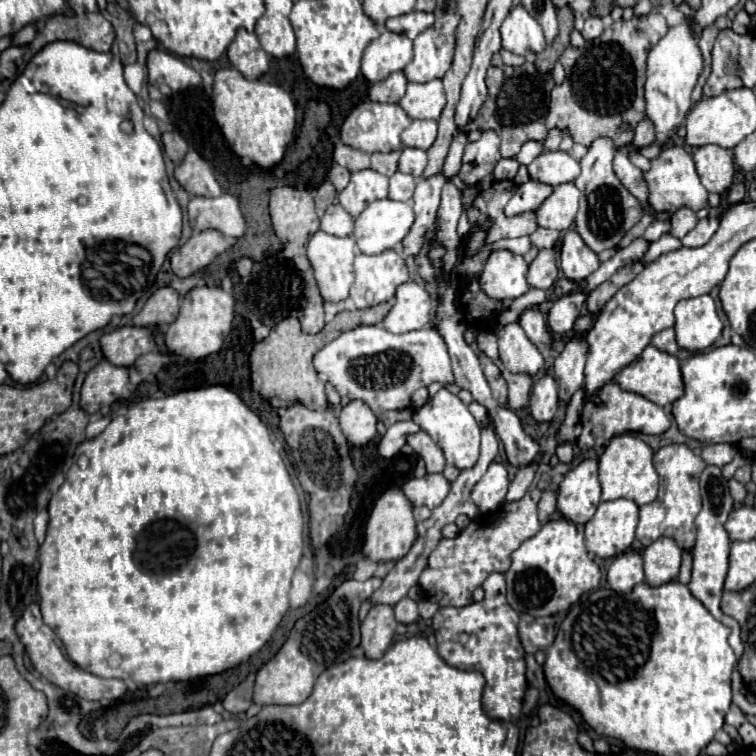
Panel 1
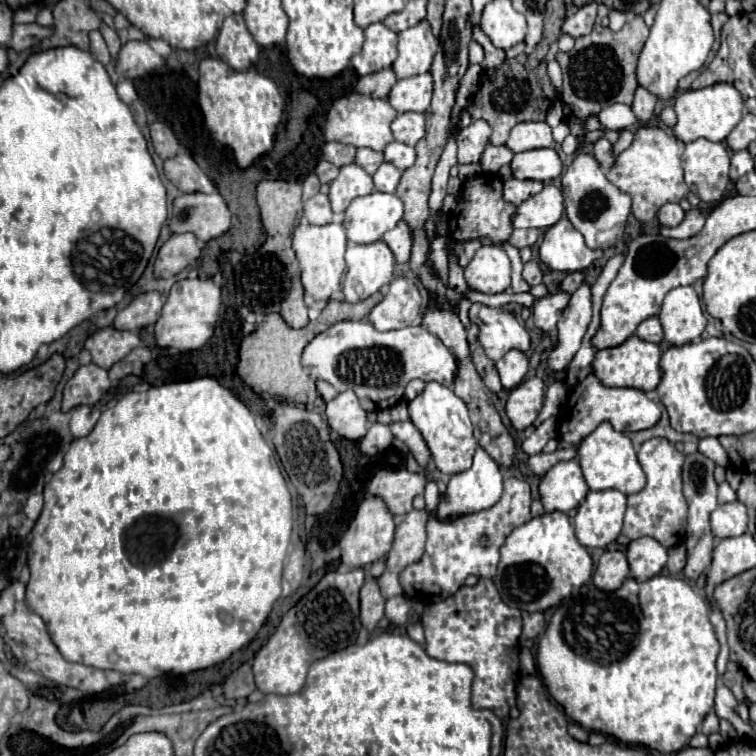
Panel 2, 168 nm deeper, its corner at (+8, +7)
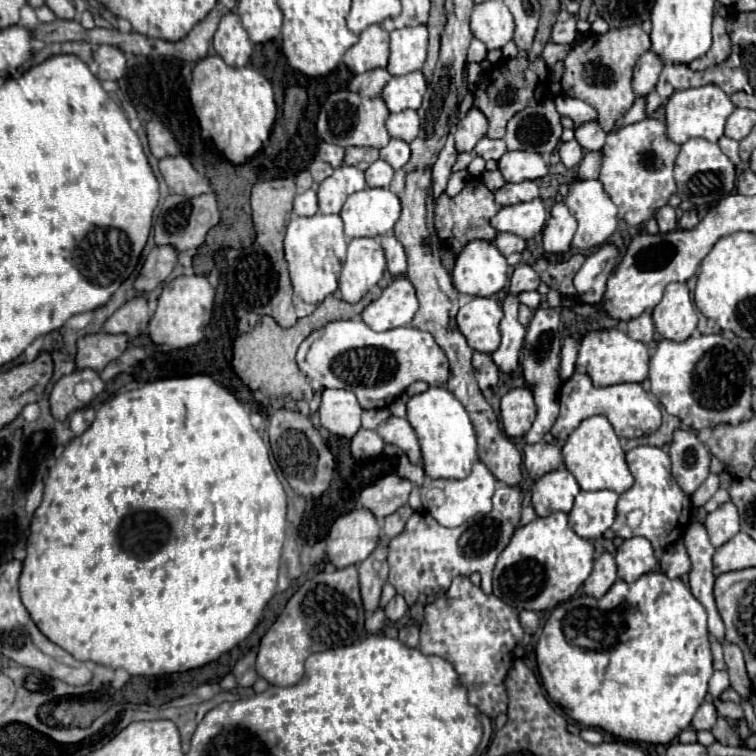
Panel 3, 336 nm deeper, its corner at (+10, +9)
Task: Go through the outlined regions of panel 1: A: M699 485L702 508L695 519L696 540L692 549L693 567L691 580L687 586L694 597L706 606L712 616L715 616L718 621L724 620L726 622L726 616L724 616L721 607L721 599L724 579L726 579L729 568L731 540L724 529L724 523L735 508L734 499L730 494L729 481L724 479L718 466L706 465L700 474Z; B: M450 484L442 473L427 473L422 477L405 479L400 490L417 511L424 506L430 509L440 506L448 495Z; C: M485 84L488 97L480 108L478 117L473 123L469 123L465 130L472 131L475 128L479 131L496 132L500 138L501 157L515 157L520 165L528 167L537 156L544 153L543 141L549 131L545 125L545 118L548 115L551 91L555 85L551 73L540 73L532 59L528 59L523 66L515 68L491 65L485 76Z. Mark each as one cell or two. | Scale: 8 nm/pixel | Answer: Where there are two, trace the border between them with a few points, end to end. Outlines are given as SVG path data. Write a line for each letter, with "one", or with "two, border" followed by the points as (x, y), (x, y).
A: one
B: one
C: two, border (542, 141), (527, 139), (514, 156)

